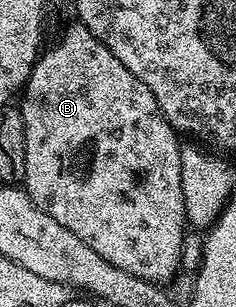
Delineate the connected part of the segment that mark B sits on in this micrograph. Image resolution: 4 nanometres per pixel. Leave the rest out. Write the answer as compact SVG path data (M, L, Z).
M72 21L63 31L63 36L40 54L35 60L35 67L31 70L31 75L27 78L27 85L21 92L21 100L18 109L25 121L25 177L23 183L29 198L57 225L65 225L89 249L94 249L96 253L101 253L109 265L117 265L117 269L125 269L125 273L133 273L133 277L141 277L145 281L156 285L167 285L167 282L181 271L182 247L185 236L185 205L183 204L183 190L181 189L181 139L180 136L171 128L169 121L159 111L157 97L149 93L149 85L145 81L137 81L113 53L89 29L84 23Z

